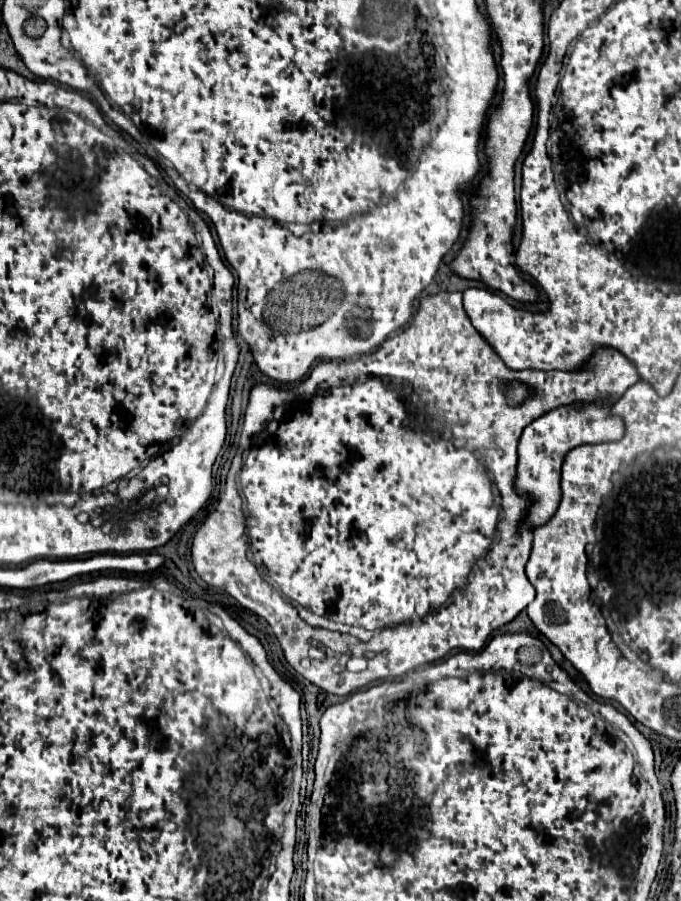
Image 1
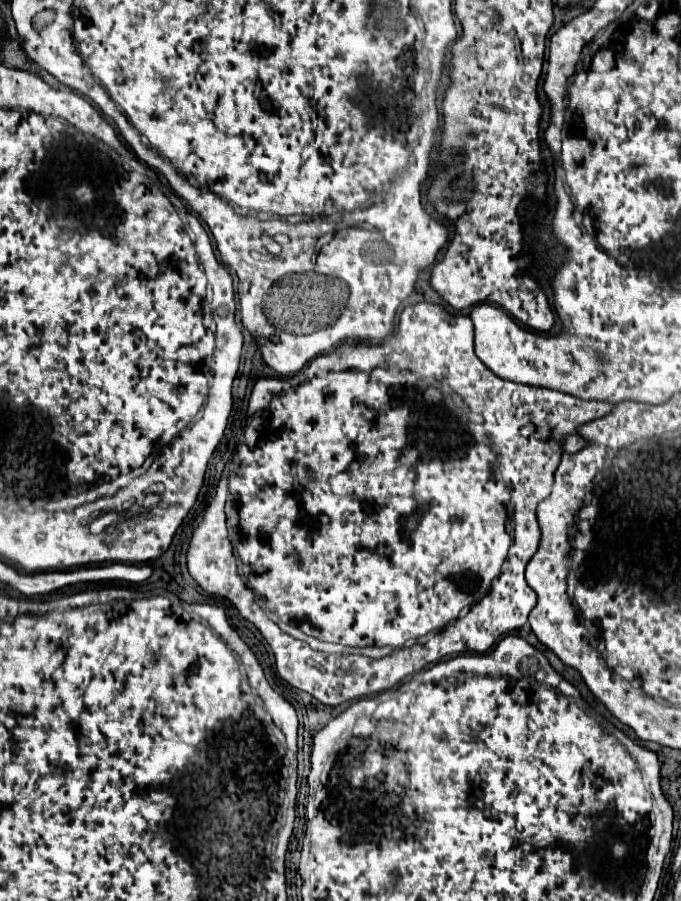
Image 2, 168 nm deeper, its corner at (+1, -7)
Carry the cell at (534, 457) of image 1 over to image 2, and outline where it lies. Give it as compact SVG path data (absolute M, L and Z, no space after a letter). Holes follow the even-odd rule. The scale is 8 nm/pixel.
M572 434L572 436L566 436L566 440L564 440L564 444L562 444L562 450L574 454L574 452L582 450L584 446L586 446L586 442L584 442L578 434Z

